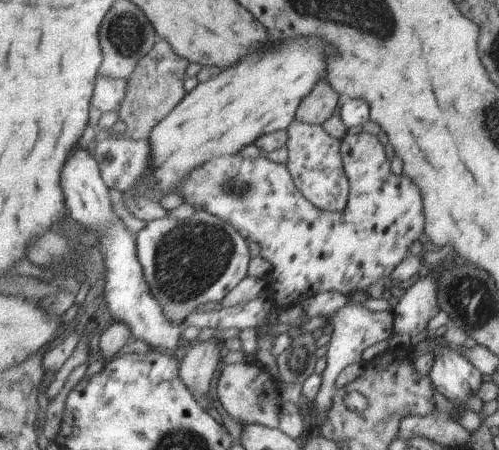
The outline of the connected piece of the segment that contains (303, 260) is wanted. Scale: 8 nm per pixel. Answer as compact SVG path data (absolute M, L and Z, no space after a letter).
M366 132L346 134L341 153L351 182L349 203L342 212L325 211L313 205L296 186L287 165L274 162L268 156L246 158L238 153L212 159L204 168L193 170L189 180L176 192L184 194L184 202L190 203L196 211L202 209L219 216L237 227L245 239L258 243L260 256L272 266L269 277L288 284L294 282L294 296L299 300L328 290L348 297L358 290L364 291L380 278L390 278L394 268L410 254L410 244L418 241L420 234L425 232L426 219L421 190L410 177L402 173L394 175L384 146L376 135Z

